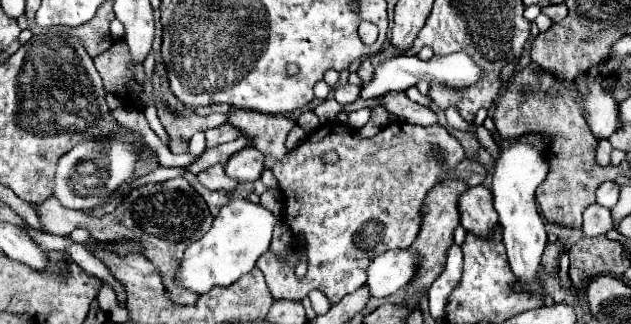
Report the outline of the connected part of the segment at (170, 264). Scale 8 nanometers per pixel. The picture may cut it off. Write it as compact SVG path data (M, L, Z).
M184 177L138 187L128 197L124 197L124 201L116 207L114 213L104 217L90 217L84 211L66 209L60 205L56 197L50 197L44 203L34 205L34 211L38 215L42 231L52 235L64 237L64 235L70 235L74 229L82 227L96 241L120 241L120 239L140 241L144 247L142 253L162 271L164 287L174 303L192 305L200 297L200 295L194 295L192 291L186 291L186 287L178 287L178 283L174 283L174 277L172 277L174 271L178 271L178 263L182 261L186 247L198 241L212 227L212 221L214 221L204 199L190 187L190 183Z

